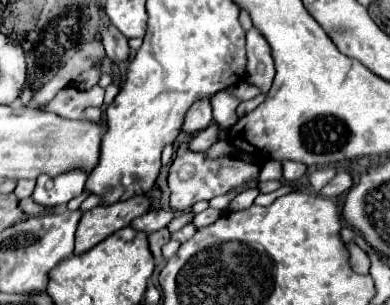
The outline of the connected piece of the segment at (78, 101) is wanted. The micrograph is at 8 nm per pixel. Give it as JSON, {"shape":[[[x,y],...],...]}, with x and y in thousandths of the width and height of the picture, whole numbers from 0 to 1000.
{"shape":[[[167,282],[110,361],[131,361],[162,387],[213,387],[213,361],[223,348],[264,348],[264,289],[233,289],[223,302],[203,302],[192,282]]]}

